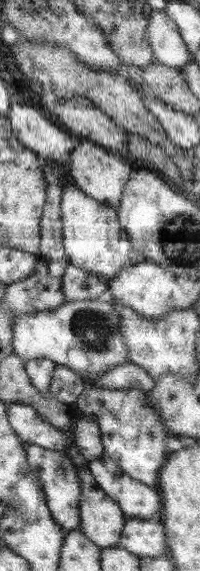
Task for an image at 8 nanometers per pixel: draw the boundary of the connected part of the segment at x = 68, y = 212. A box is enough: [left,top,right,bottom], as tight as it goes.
[60,177,142,283]

